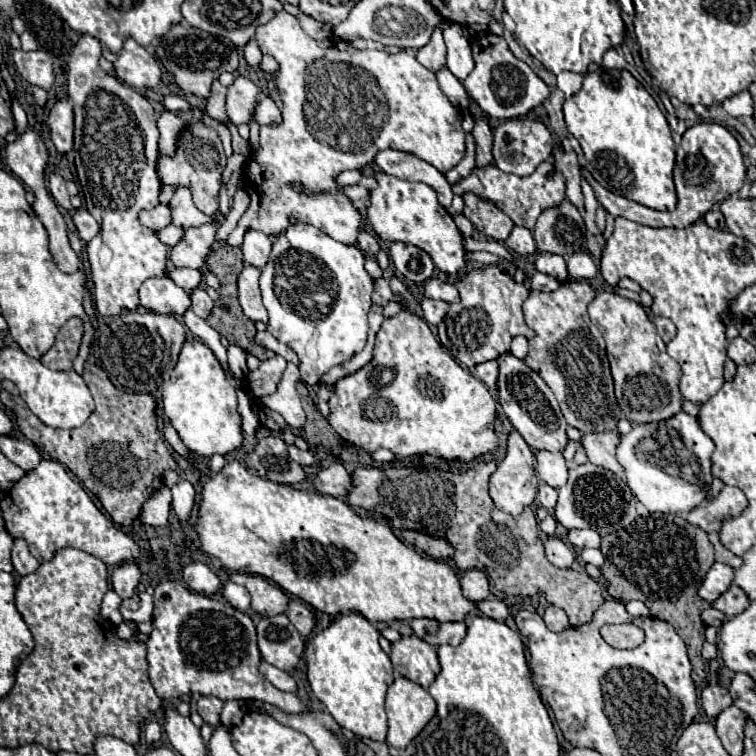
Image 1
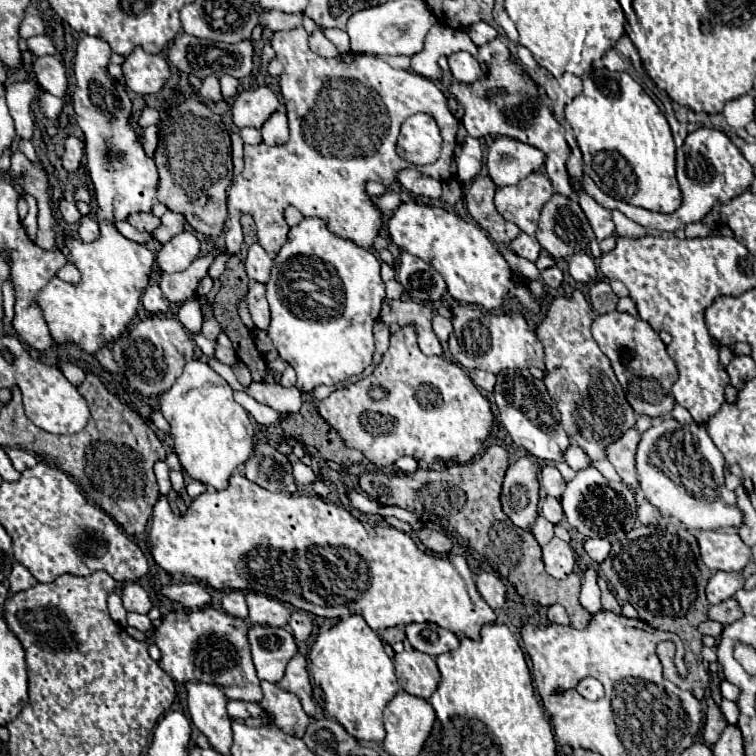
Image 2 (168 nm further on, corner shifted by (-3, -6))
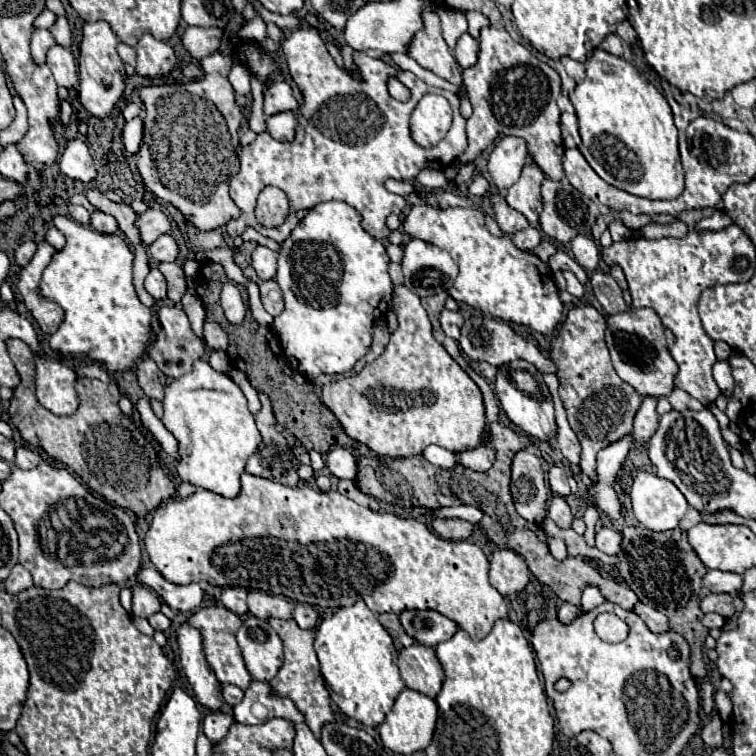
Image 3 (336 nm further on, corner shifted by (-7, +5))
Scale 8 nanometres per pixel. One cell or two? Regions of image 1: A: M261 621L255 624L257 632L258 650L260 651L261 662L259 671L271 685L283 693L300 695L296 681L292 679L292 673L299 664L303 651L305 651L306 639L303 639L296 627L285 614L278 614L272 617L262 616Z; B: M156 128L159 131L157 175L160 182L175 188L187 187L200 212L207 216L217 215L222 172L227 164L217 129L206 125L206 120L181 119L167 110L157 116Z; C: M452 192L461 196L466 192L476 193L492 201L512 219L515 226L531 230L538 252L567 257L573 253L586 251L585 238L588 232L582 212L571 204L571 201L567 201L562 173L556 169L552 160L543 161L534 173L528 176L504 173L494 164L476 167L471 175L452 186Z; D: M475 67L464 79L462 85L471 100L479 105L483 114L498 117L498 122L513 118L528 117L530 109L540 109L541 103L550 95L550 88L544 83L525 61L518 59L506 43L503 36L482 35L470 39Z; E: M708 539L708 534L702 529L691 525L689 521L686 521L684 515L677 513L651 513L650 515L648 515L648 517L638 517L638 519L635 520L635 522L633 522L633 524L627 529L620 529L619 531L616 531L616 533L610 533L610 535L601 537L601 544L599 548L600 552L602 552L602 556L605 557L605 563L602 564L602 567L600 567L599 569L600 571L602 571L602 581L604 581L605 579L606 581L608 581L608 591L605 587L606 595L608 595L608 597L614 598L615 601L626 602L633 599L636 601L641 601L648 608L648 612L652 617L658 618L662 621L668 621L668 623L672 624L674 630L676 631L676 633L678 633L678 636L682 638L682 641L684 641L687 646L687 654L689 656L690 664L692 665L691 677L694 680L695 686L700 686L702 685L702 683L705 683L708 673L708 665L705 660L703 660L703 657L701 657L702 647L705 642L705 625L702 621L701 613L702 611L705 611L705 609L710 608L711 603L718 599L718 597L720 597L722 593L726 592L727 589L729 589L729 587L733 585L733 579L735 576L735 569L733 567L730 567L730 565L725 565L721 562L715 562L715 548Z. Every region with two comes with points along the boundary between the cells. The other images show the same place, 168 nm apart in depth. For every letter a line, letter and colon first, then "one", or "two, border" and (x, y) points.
A: two, border (261, 661), (264, 660), (291, 673)
B: two, border (189, 120), (188, 124), (177, 135), (174, 152), (170, 155), (161, 154), (159, 156)
C: two, border (565, 198), (559, 204), (547, 207), (537, 217), (533, 230)
D: one
E: two, border (714, 561), (707, 570), (697, 591), (697, 594), (710, 604)

